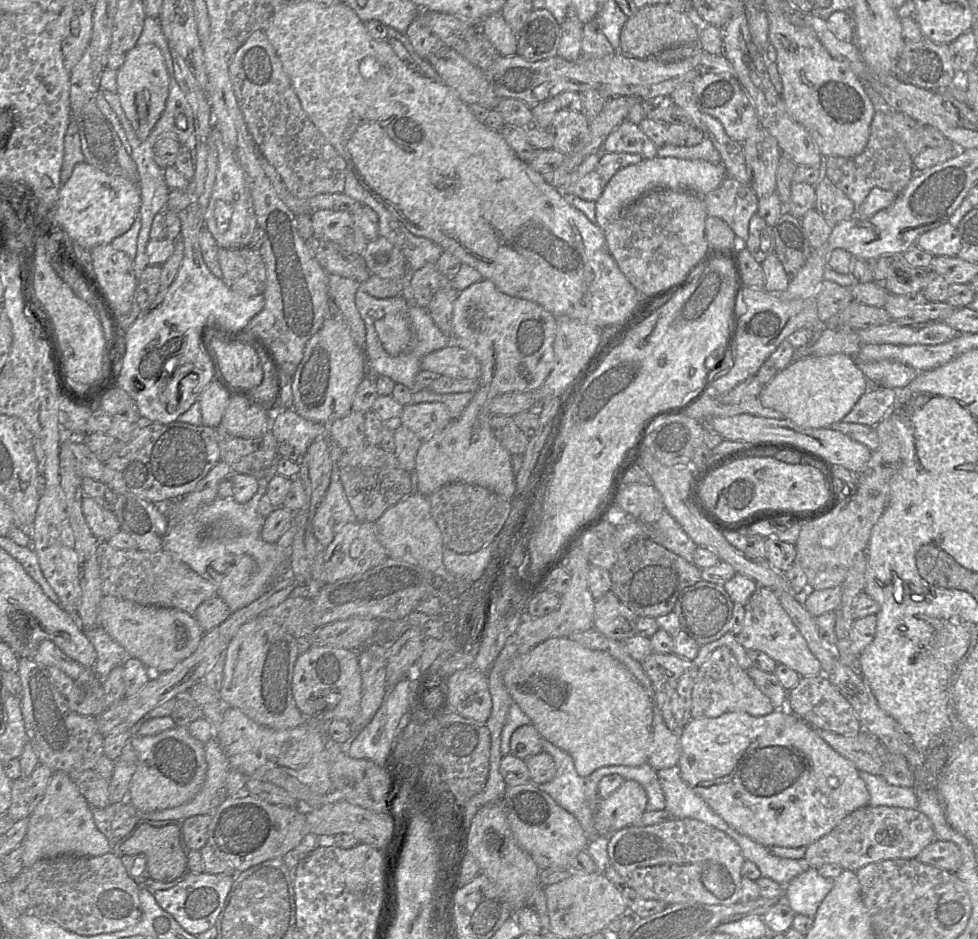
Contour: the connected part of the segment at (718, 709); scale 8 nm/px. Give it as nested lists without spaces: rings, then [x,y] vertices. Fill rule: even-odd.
[[[726,646],[715,649],[698,668],[691,701],[691,719],[715,718],[734,711],[743,711],[758,717],[768,715],[775,710],[770,699],[755,685],[747,671],[738,665]]]

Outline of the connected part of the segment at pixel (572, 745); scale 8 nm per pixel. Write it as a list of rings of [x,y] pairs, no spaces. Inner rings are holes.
[[[550,638],[538,644],[529,652],[516,656],[504,673],[503,682],[512,701],[518,704],[521,710],[530,718],[531,723],[537,728],[541,736],[572,757],[579,776],[587,777],[604,766],[624,765],[636,767],[648,763],[652,742],[652,701],[628,668],[608,652],[586,648],[569,638]]]

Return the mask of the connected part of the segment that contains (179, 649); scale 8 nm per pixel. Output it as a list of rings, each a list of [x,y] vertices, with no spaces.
[[[111,595],[103,596],[100,601],[98,622],[129,656],[138,659],[153,674],[168,672],[192,655],[205,634],[195,618],[183,611],[140,605]]]

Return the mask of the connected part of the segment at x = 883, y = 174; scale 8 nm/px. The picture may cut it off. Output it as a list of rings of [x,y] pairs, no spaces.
[[[877,109],[870,125],[870,136],[865,149],[853,157],[828,156],[825,158],[825,176],[859,207],[875,188],[901,194],[915,175],[912,158],[903,141],[889,123],[889,118]]]

